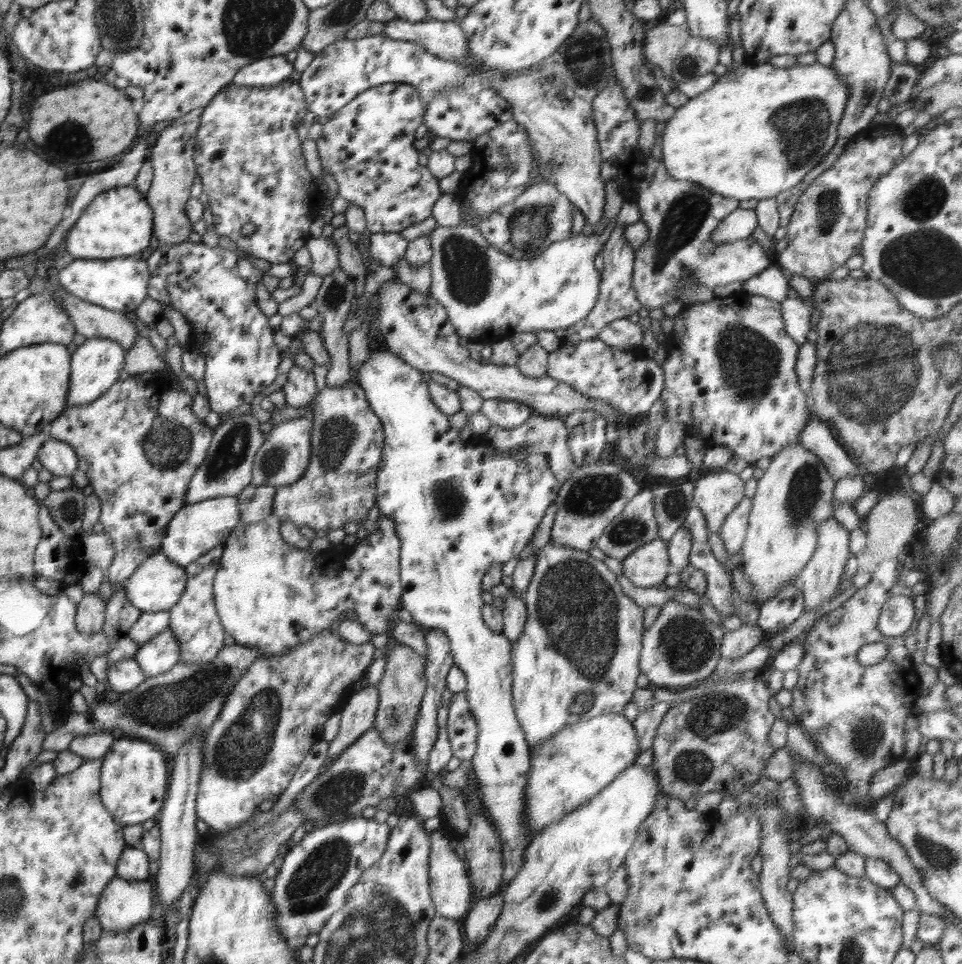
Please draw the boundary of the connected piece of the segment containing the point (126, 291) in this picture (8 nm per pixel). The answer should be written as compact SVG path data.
M141 257L114 259L76 259L64 266L55 276L58 284L82 300L113 311L136 310L147 295L150 274L147 260Z

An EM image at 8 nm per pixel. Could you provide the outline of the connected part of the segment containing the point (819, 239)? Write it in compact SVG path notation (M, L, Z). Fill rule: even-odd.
M872 124L850 140L835 163L815 178L798 199L784 242L774 252L775 265L786 274L819 281L848 258L860 255L868 216L868 192L880 176L888 174L904 158L904 136L894 124Z

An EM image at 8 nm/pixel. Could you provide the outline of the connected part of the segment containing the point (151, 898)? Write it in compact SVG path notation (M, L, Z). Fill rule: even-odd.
M117 874L103 892L102 898L99 899L95 916L100 922L103 932L128 931L133 926L148 922L155 902L156 898L152 893L152 886L148 881L124 880L122 876Z

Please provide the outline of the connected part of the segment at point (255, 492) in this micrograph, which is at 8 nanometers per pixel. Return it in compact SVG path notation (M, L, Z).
M249 485L237 496L240 522L256 523L272 514L273 499L277 488L267 485Z

